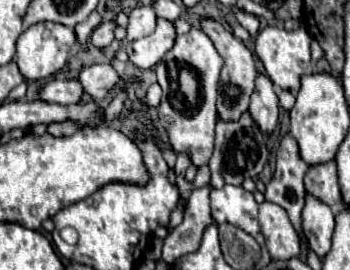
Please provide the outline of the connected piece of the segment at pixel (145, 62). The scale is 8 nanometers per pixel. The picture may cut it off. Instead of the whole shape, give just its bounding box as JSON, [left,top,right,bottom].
[124,17,176,69]

